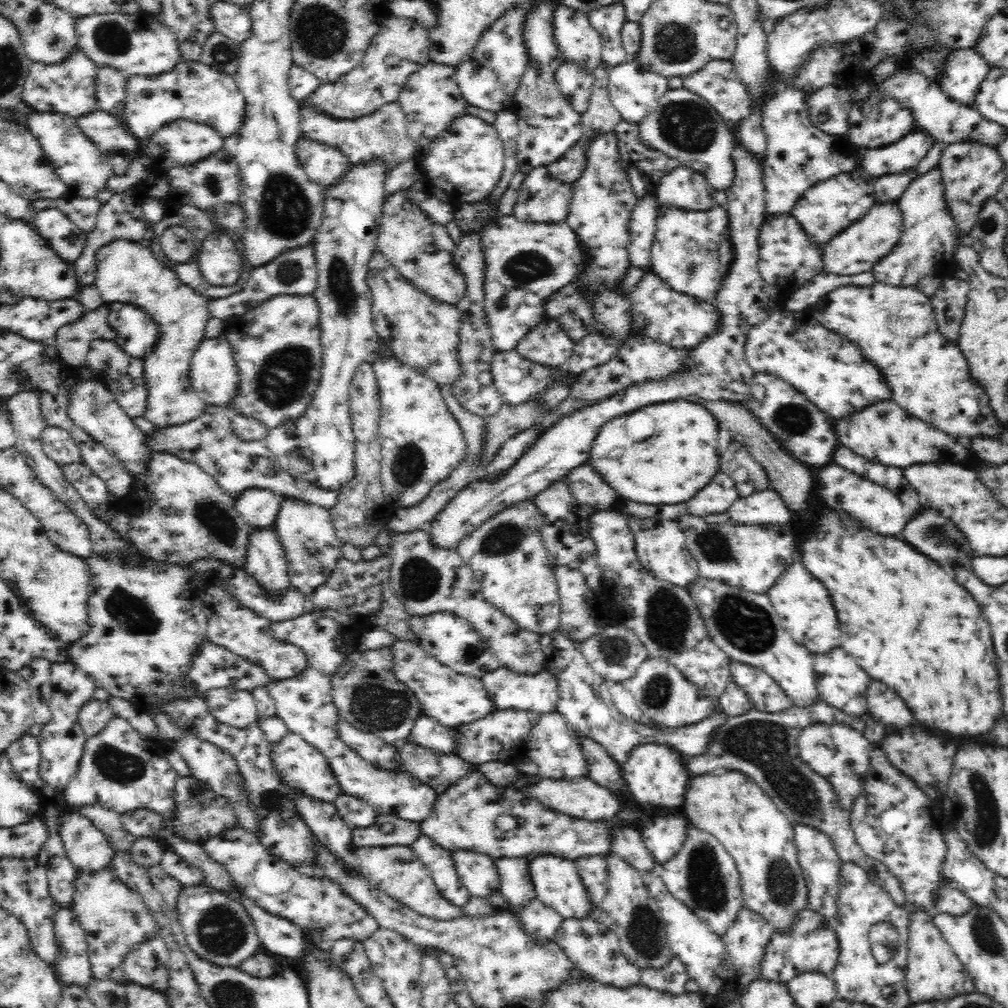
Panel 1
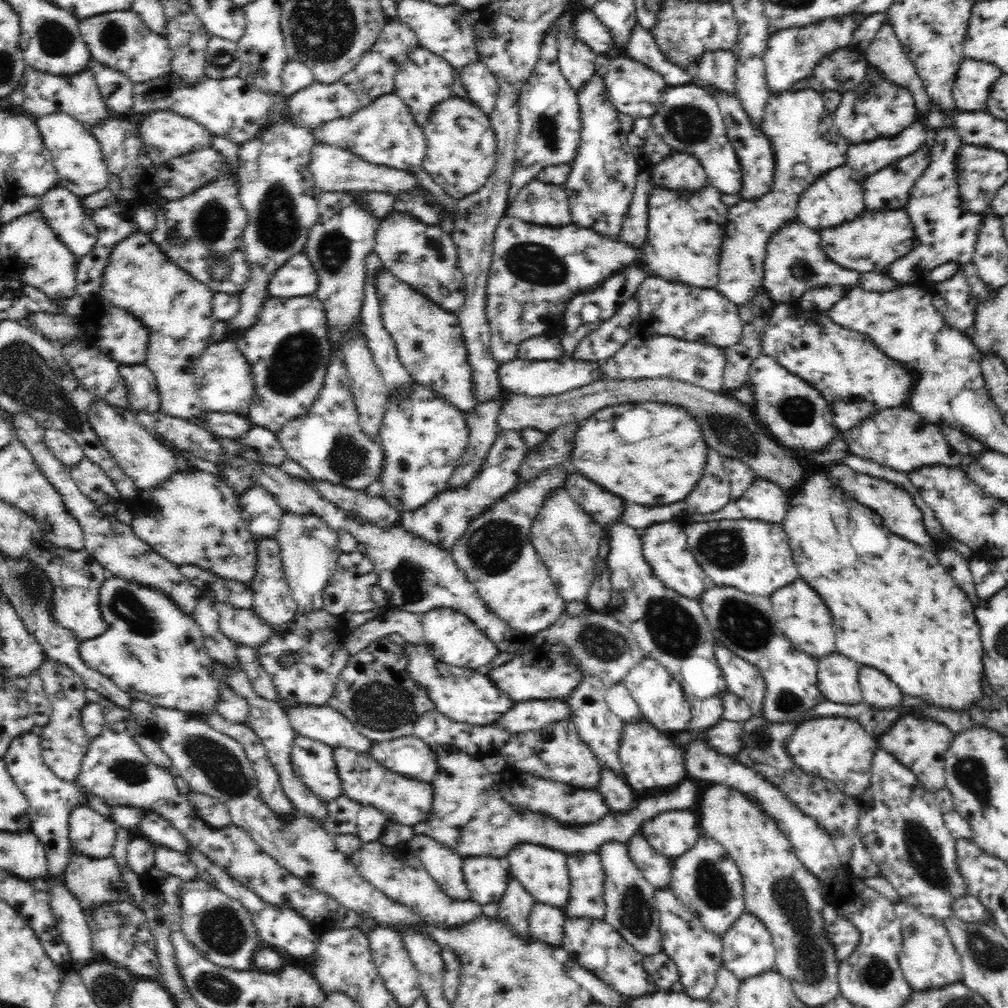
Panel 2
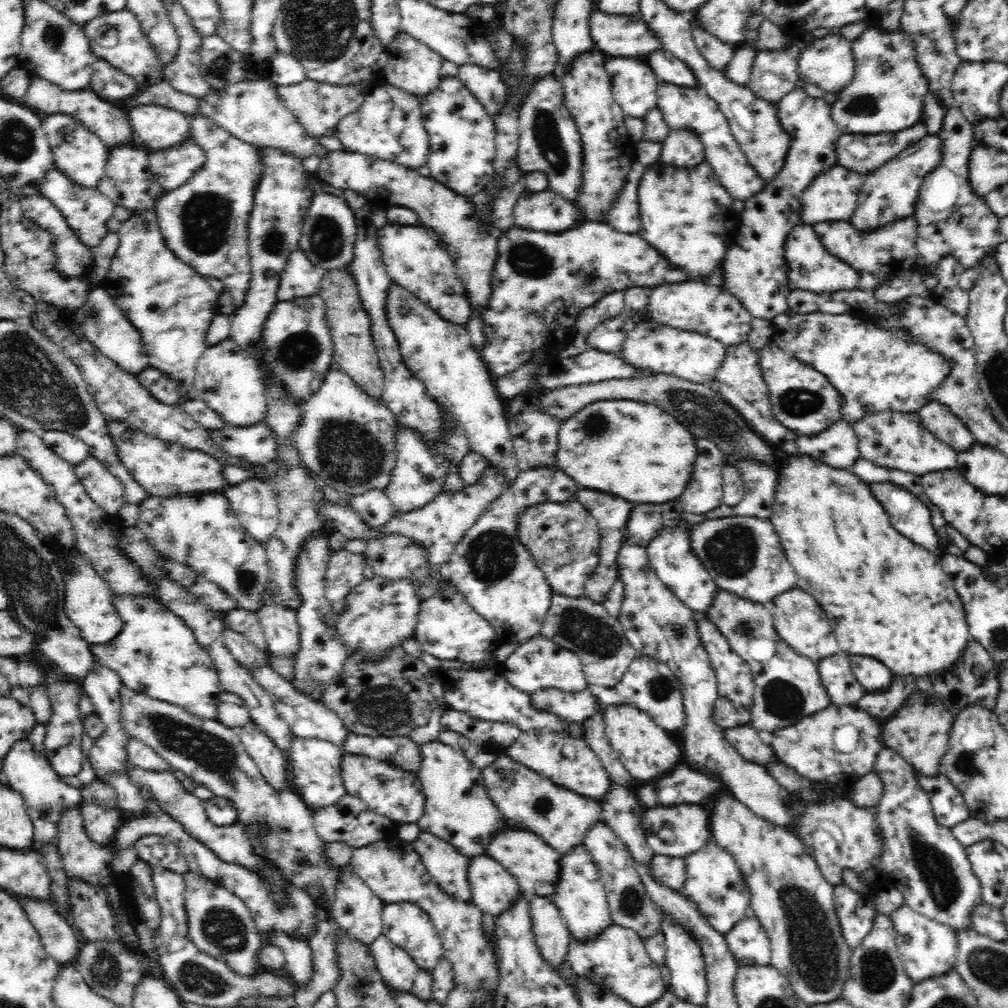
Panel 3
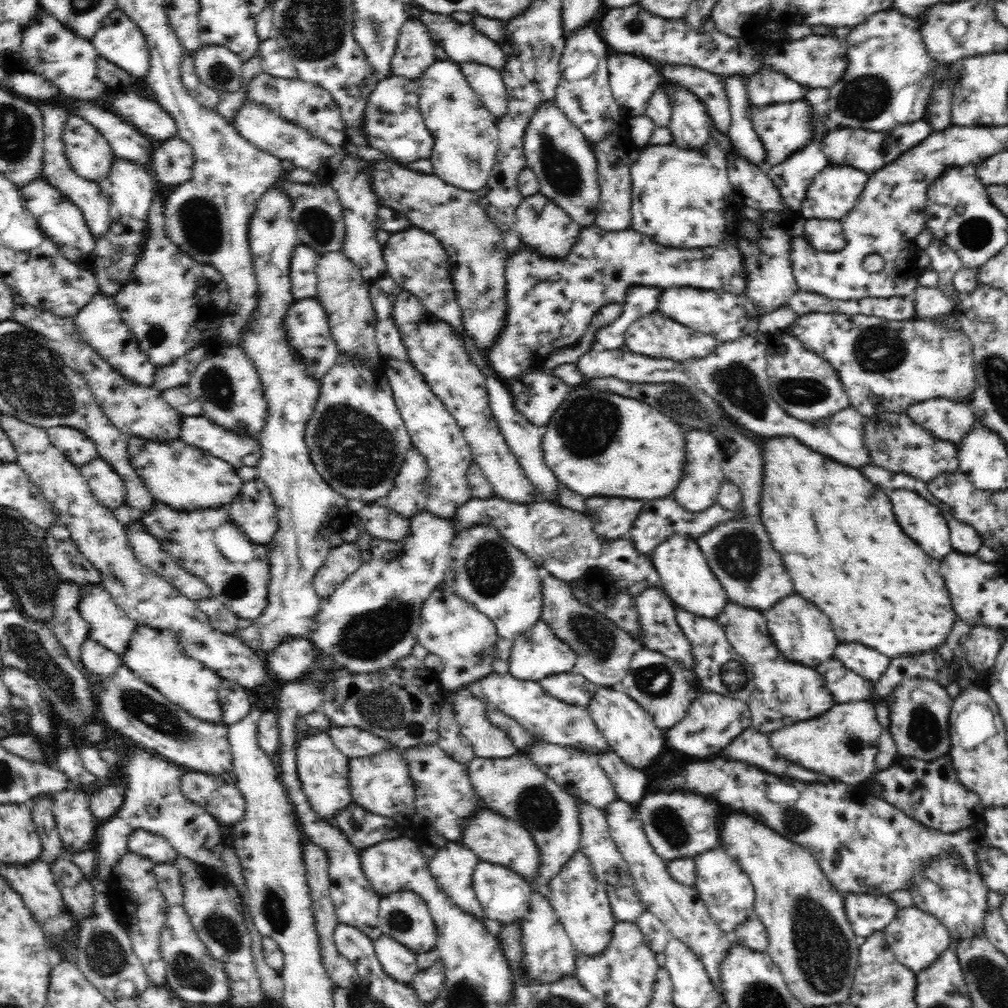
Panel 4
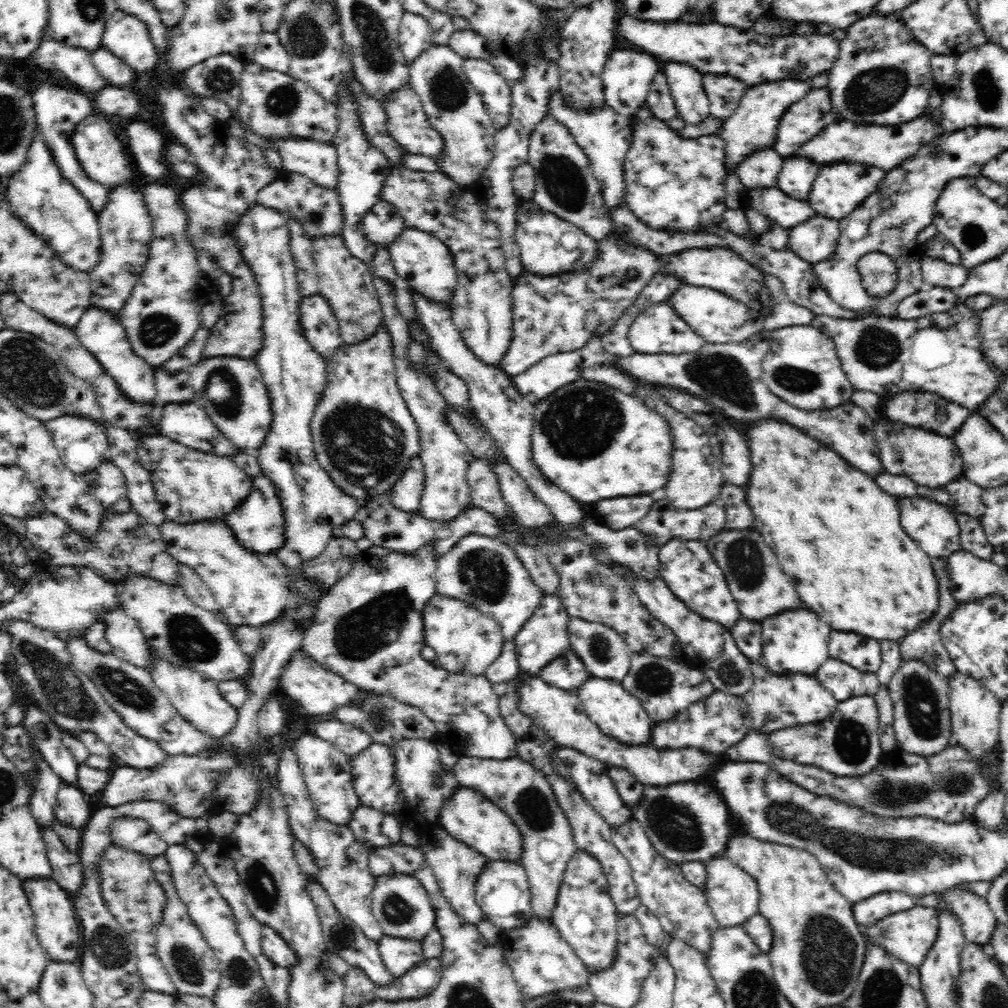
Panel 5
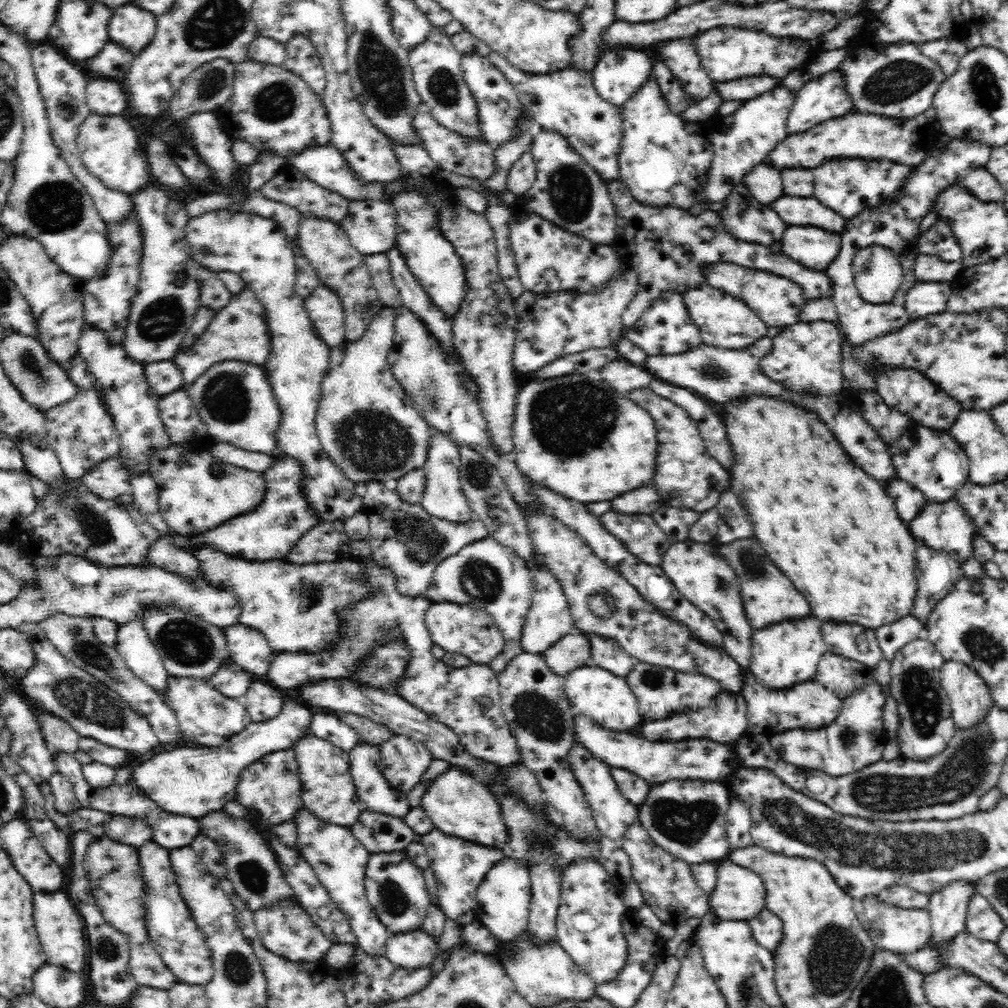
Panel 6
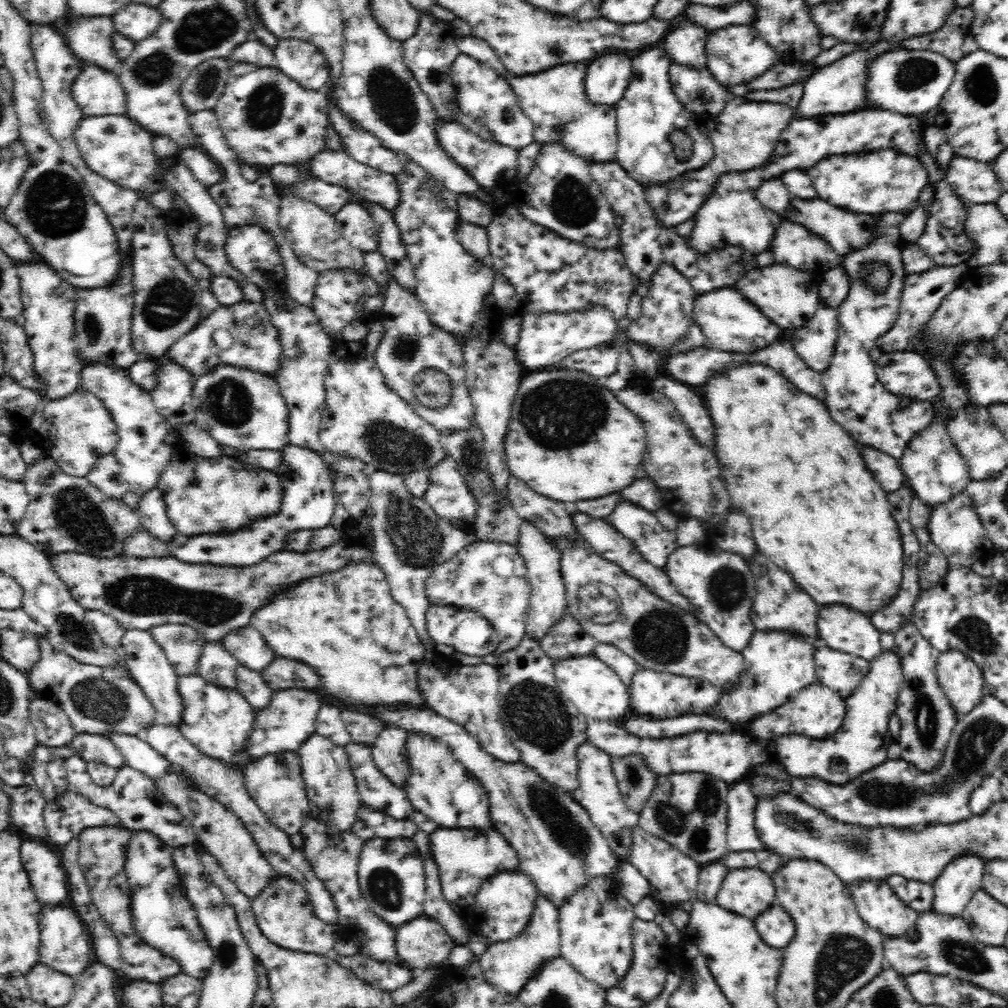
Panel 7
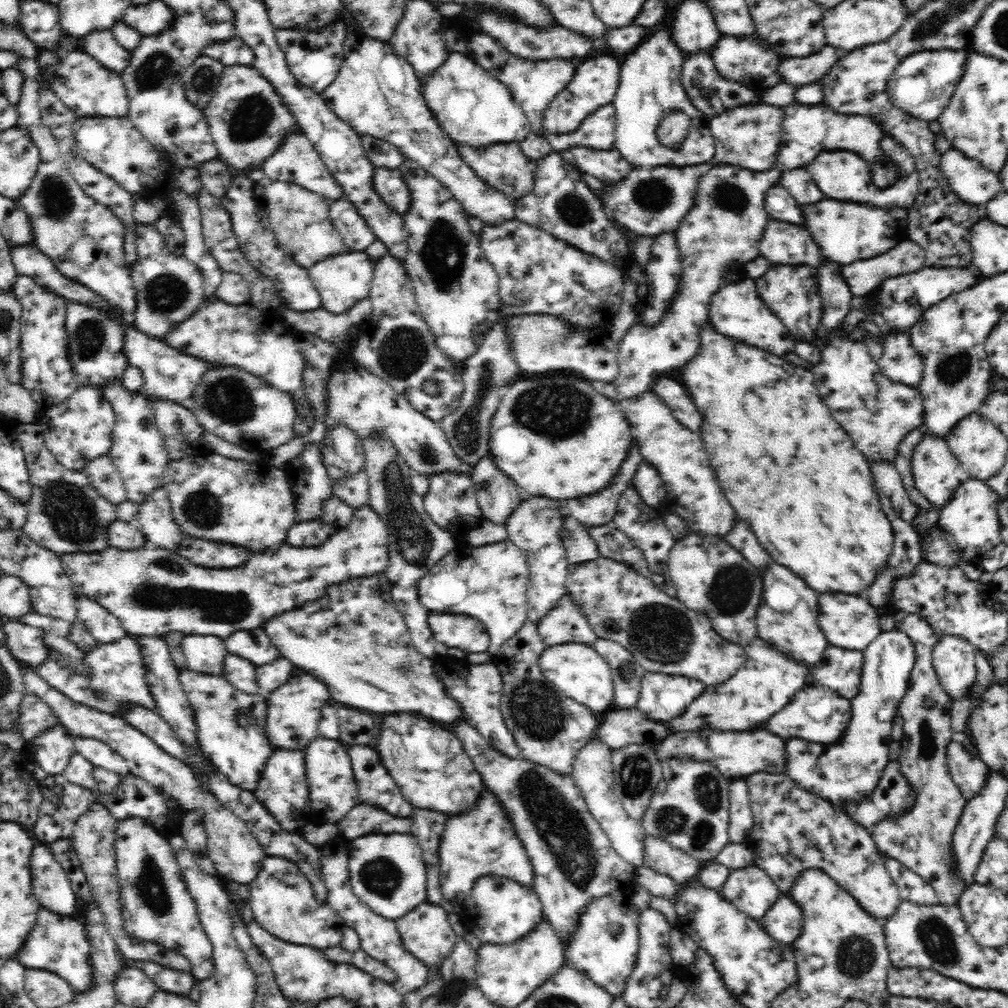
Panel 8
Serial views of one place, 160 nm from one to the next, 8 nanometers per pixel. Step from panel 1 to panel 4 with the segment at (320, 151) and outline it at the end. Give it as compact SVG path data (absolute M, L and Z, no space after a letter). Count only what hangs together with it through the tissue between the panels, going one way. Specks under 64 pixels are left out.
M372 160L364 170L372 185L374 194L378 197L381 207L387 207L402 212L412 226L433 234L444 247L450 261L451 279L453 280L457 303L461 307L464 333L475 343L478 349L490 349L504 326L506 316L506 277L504 266L509 252L503 245L503 233L486 215L475 192L459 189L448 184L439 176L419 173L394 160Z

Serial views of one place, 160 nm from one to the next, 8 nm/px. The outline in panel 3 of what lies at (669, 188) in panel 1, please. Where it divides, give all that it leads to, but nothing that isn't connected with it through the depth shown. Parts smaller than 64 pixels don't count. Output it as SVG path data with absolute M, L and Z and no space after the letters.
M670 132L660 152L660 163L693 169L705 162L702 142L692 132Z

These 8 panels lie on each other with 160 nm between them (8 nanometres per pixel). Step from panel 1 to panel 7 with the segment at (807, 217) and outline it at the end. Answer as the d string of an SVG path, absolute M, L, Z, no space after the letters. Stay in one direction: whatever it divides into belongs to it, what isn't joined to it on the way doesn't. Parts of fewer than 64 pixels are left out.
M878 150L868 156L845 154L824 158L810 168L808 174L814 180L818 198L872 216L884 212L911 214L917 207L920 190L928 182L928 173L921 161L897 150Z

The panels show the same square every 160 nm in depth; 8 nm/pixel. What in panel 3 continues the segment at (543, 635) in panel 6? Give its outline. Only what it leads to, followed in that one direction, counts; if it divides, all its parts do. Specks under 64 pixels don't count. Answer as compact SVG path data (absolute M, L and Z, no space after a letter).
M540 633L523 641L523 645L520 645L499 666L499 671L511 686L527 694L552 689L576 694L588 687L580 659L573 652L542 637Z

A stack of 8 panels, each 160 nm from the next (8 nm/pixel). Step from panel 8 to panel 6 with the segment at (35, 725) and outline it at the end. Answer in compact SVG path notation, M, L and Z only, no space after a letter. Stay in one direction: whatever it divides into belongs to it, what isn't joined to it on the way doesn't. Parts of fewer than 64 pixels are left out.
M46 711L37 717L37 721L46 746L51 753L61 750L62 752L74 754L80 750L79 740L81 736L72 728L70 723Z

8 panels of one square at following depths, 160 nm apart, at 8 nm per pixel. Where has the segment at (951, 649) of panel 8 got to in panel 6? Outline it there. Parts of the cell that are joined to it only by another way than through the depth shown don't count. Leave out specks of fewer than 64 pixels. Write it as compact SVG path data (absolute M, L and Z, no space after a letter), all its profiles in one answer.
M945 661L941 666L941 681L956 730L977 727L995 705L982 677L963 662Z

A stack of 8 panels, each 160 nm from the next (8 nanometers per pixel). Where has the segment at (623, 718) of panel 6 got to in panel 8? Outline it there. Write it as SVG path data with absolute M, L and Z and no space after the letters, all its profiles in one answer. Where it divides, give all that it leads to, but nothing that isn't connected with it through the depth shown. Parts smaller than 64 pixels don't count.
M578 643L559 644L544 649L539 660L542 674L553 688L598 714L616 709L614 702L614 681L609 664L593 646Z

